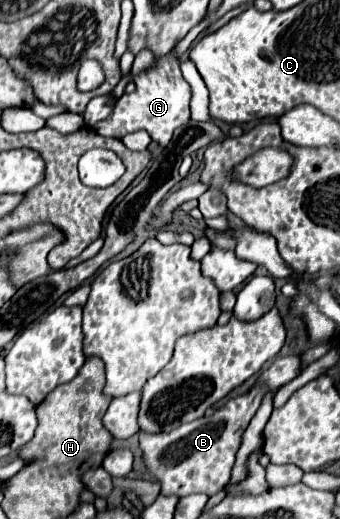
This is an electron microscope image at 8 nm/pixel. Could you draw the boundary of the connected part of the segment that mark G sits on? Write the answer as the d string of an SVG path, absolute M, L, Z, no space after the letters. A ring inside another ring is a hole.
M168 54L168 58L156 60L156 66L136 76L134 82L136 82L136 90L132 94L120 96L114 108L114 114L94 124L94 130L100 136L112 136L112 138L124 138L124 134L146 130L154 142L158 142L160 146L166 146L172 140L174 130L190 120L190 98L192 98L190 84L186 80L176 80L174 54Z

